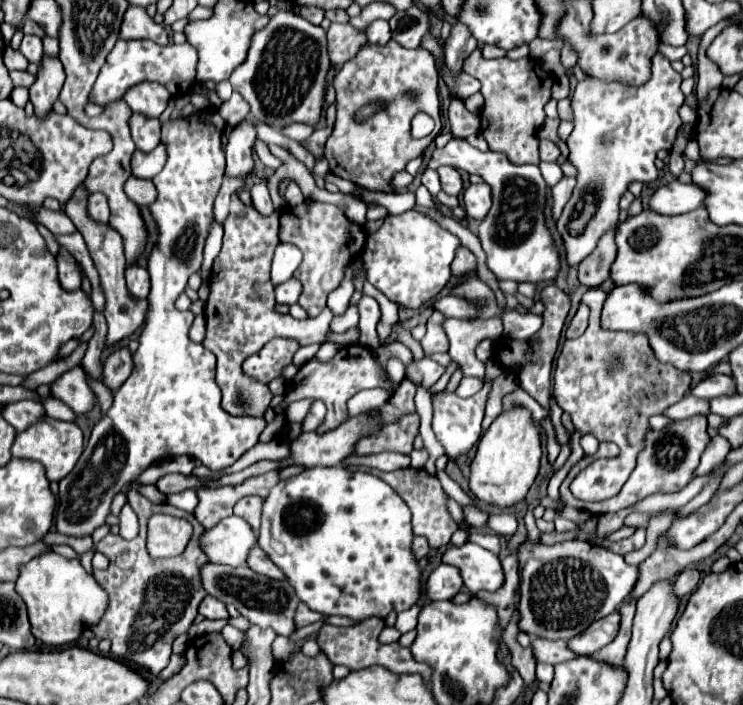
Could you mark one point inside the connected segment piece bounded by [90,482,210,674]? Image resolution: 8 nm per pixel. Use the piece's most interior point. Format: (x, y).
(150, 601)

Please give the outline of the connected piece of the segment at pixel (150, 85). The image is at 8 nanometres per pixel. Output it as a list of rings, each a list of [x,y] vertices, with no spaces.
[[[140,82],[134,88],[128,88],[124,100],[132,108],[132,112],[140,112],[150,118],[158,118],[164,110],[172,94],[156,82]]]

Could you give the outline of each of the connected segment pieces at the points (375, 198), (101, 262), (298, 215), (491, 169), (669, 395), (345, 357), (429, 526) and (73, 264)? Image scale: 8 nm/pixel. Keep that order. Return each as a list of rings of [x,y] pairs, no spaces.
[[[365,191],[360,195],[360,198],[365,202],[376,202],[383,205],[389,212],[389,215],[398,215],[406,210],[412,210],[416,204],[414,192],[393,192],[380,193]]]
[[[80,184],[72,194],[72,200],[66,202],[64,212],[74,222],[78,232],[84,236],[84,240],[88,244],[88,250],[90,250],[90,256],[92,256],[96,268],[98,268],[102,288],[106,292],[106,310],[104,310],[104,316],[106,316],[106,322],[108,322],[106,344],[114,344],[114,342],[120,342],[122,338],[130,336],[134,330],[138,330],[144,324],[150,304],[148,304],[146,298],[136,298],[136,296],[132,296],[128,292],[128,286],[126,286],[126,280],[124,280],[126,258],[124,258],[122,236],[116,230],[112,230],[108,224],[102,224],[102,222],[96,222],[96,220],[90,218],[90,214],[88,214],[88,196],[90,196],[90,192],[84,188],[84,184]]]
[[[304,200],[300,206],[282,210],[280,242],[296,244],[304,254],[302,264],[294,272],[294,278],[302,282],[302,294],[298,298],[298,304],[308,312],[308,318],[318,316],[326,308],[328,294],[342,284],[348,264],[362,254],[366,240],[368,240],[366,230],[356,222],[348,220],[338,206]]]
[[[452,138],[444,148],[436,148],[430,162],[428,162],[428,168],[436,170],[438,166],[444,166],[444,164],[454,166],[454,168],[460,166],[460,170],[466,170],[468,174],[478,174],[492,188],[492,208],[490,208],[488,216],[480,222],[480,228],[478,228],[478,238],[480,238],[480,244],[482,244],[484,254],[486,254],[486,266],[496,276],[506,278],[506,280],[516,280],[516,282],[554,280],[560,272],[560,252],[558,252],[558,246],[552,238],[552,232],[546,226],[544,208],[546,208],[548,186],[546,186],[538,166],[530,166],[530,164],[516,166],[504,154],[492,152],[492,150],[480,152],[478,148],[470,146],[466,140],[460,140],[460,138]]]
[[[588,288],[582,296],[582,302],[590,308],[590,324],[586,332],[576,340],[566,340],[562,352],[556,360],[554,370],[554,396],[564,412],[570,412],[574,426],[586,434],[594,434],[598,440],[610,440],[618,444],[620,454],[616,458],[600,458],[582,470],[570,485],[572,494],[583,501],[598,502],[619,493],[634,470],[636,454],[640,452],[644,432],[648,430],[648,418],[652,414],[662,414],[664,408],[676,404],[690,392],[690,374],[672,368],[670,364],[662,364],[654,358],[652,348],[642,336],[628,336],[628,332],[608,332],[600,328],[600,310],[606,300],[606,292],[602,288]]]
[[[352,344],[352,346],[344,346],[338,350],[338,354],[326,362],[326,364],[320,364],[316,358],[312,358],[310,362],[306,362],[304,366],[300,366],[296,378],[290,382],[290,388],[286,392],[286,400],[276,408],[278,412],[278,418],[266,426],[266,430],[262,432],[260,436],[260,442],[268,442],[272,438],[276,438],[282,430],[282,424],[284,424],[284,410],[290,402],[294,400],[302,400],[302,398],[310,398],[310,382],[312,382],[312,398],[314,400],[324,400],[324,404],[328,406],[328,414],[324,418],[324,422],[320,424],[318,432],[320,434],[326,434],[326,432],[332,432],[334,428],[338,428],[340,424],[346,422],[348,418],[348,400],[358,394],[362,388],[384,388],[390,396],[394,396],[394,392],[400,388],[400,382],[394,382],[388,372],[376,362],[376,356],[372,350],[364,348],[364,346],[358,346],[358,344]]]
[[[402,468],[396,472],[378,472],[372,470],[374,476],[382,478],[386,484],[390,484],[400,498],[408,504],[410,512],[412,512],[412,528],[414,528],[414,536],[424,536],[430,544],[430,548],[440,548],[450,544],[452,534],[458,530],[458,524],[454,522],[454,518],[448,512],[448,494],[444,492],[444,488],[440,486],[438,478],[428,474],[426,470],[416,470],[416,468]]]
[[[60,246],[56,260],[58,260],[58,274],[60,274],[62,288],[64,290],[78,290],[80,282],[82,282],[82,270],[80,270],[76,258],[64,246]]]

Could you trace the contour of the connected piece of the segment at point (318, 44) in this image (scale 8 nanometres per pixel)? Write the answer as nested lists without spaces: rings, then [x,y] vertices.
[[[278,12],[270,18],[270,22],[256,30],[250,40],[250,50],[246,60],[232,72],[230,84],[236,92],[242,94],[242,98],[250,104],[250,114],[276,130],[282,130],[290,124],[308,124],[316,126],[322,116],[322,106],[326,100],[326,76],[330,72],[330,56],[328,56],[328,40],[326,30],[322,26],[314,26],[302,16],[294,12]]]

